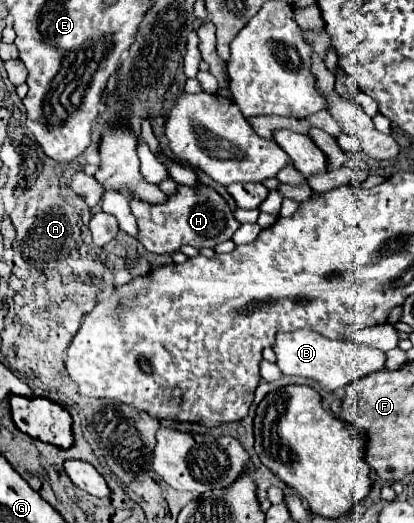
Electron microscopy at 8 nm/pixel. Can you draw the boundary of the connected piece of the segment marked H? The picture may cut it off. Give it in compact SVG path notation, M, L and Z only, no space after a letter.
M177 184L175 194L167 196L167 202L163 204L147 204L139 198L131 196L131 212L137 218L139 234L137 240L155 254L165 252L177 252L181 246L191 244L195 248L215 248L219 242L225 242L233 236L233 232L239 228L237 218L233 216L231 208L227 208L227 202L221 194L217 194L207 184L197 184L195 188Z

